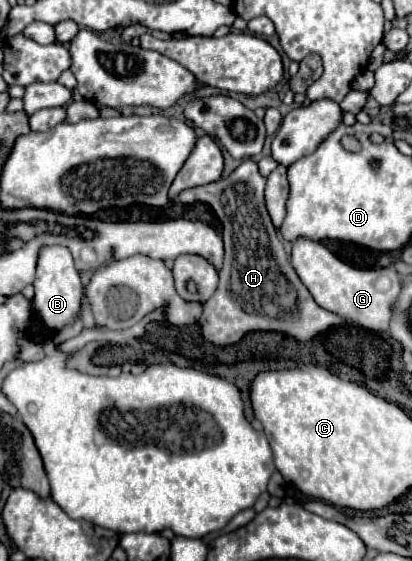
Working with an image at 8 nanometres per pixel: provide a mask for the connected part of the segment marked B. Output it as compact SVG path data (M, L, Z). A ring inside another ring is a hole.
M46 246L40 250L38 256L38 270L36 270L36 280L34 280L34 310L36 316L42 320L46 328L50 328L54 334L66 326L70 326L80 312L80 302L82 302L82 282L80 274L74 268L72 254L64 246Z

